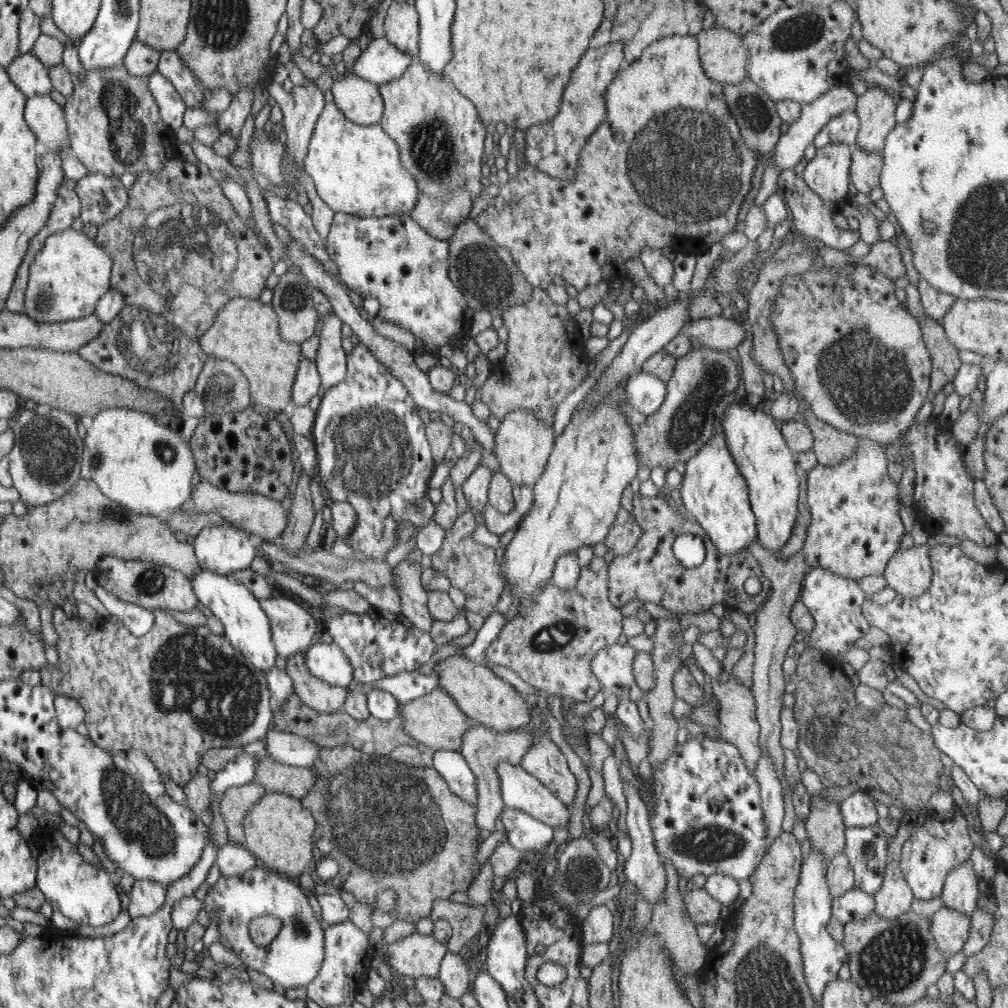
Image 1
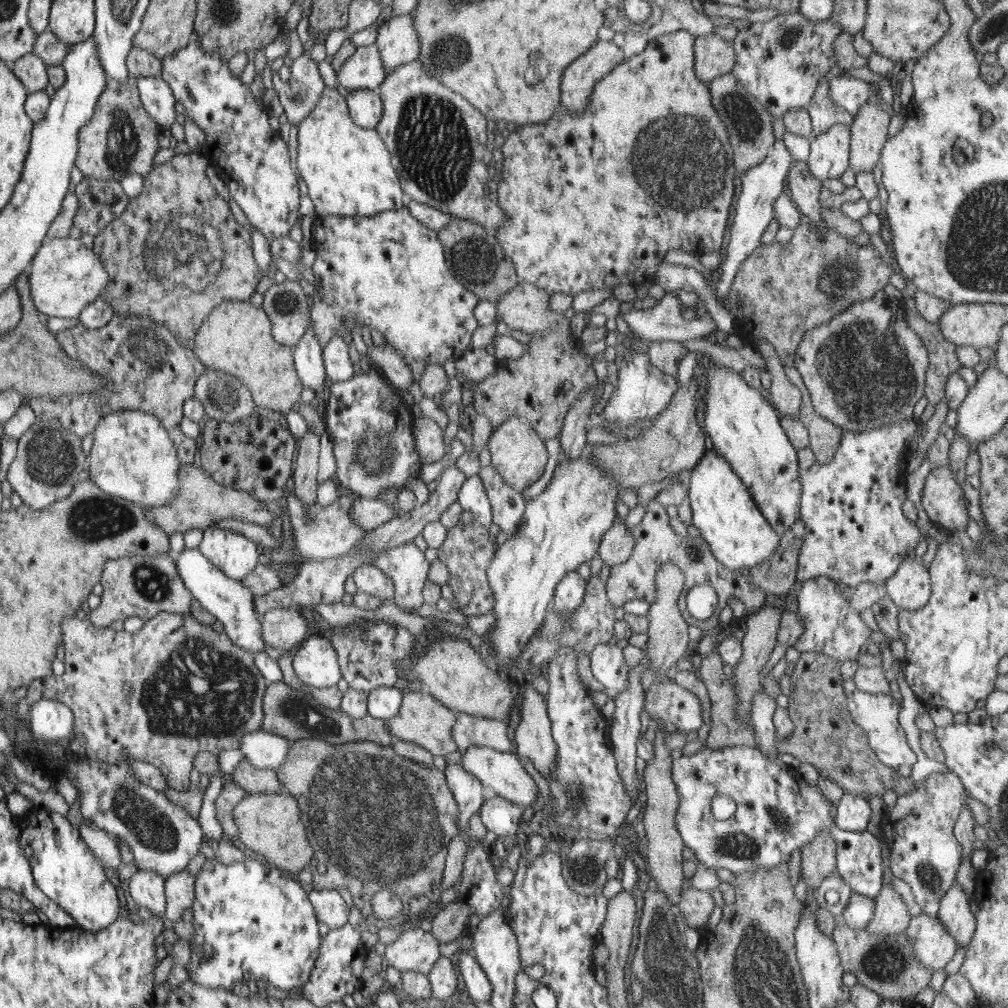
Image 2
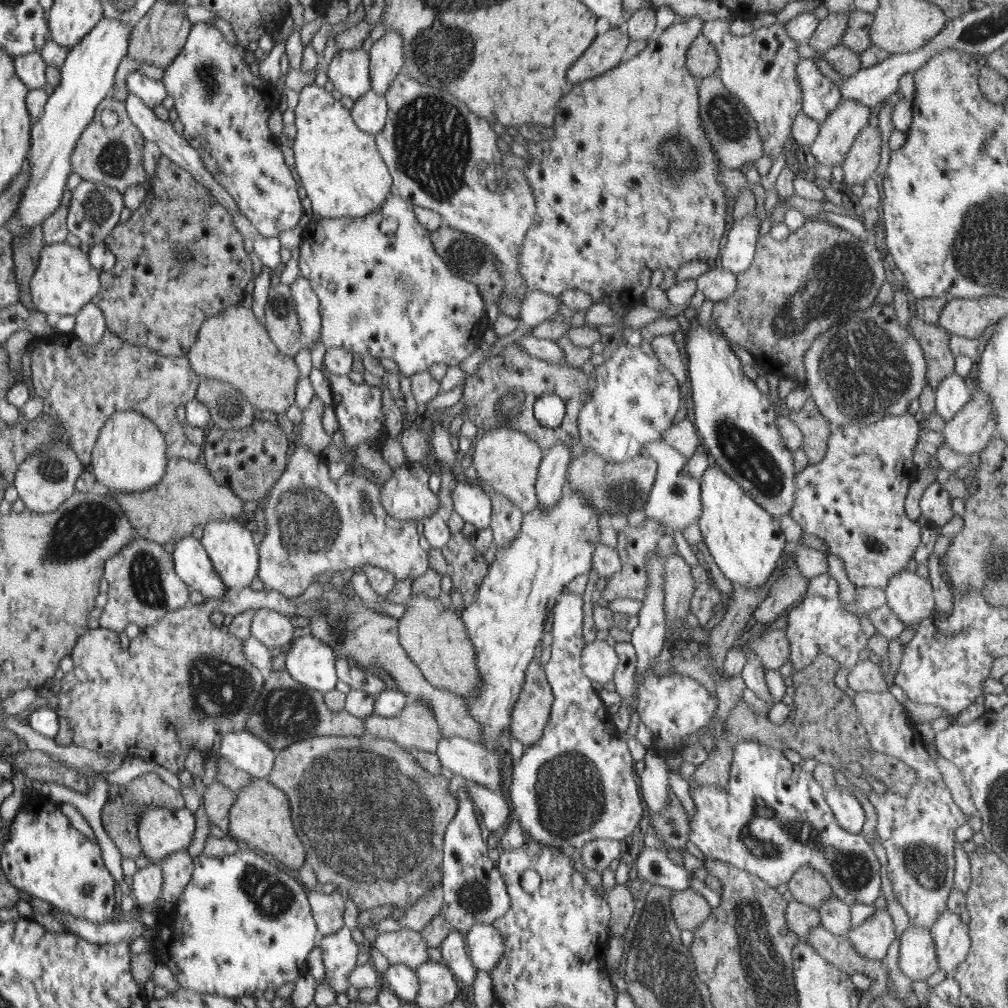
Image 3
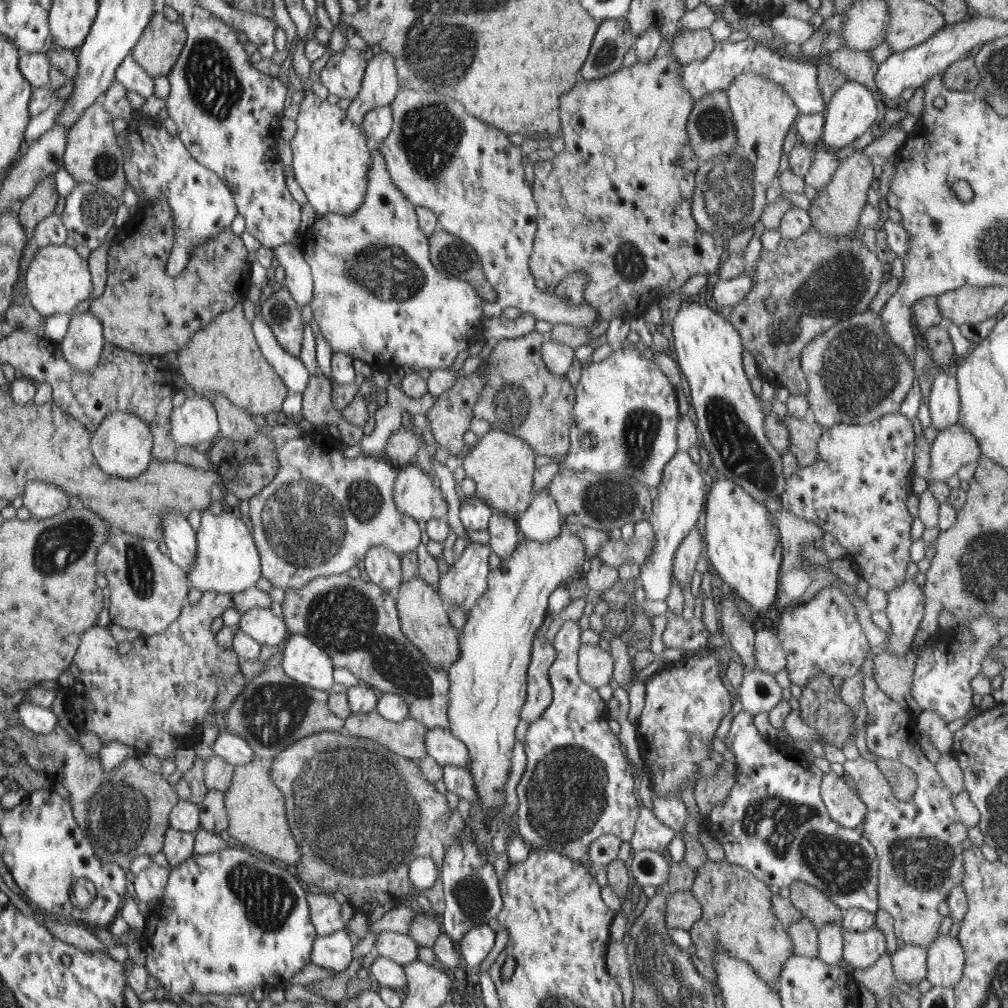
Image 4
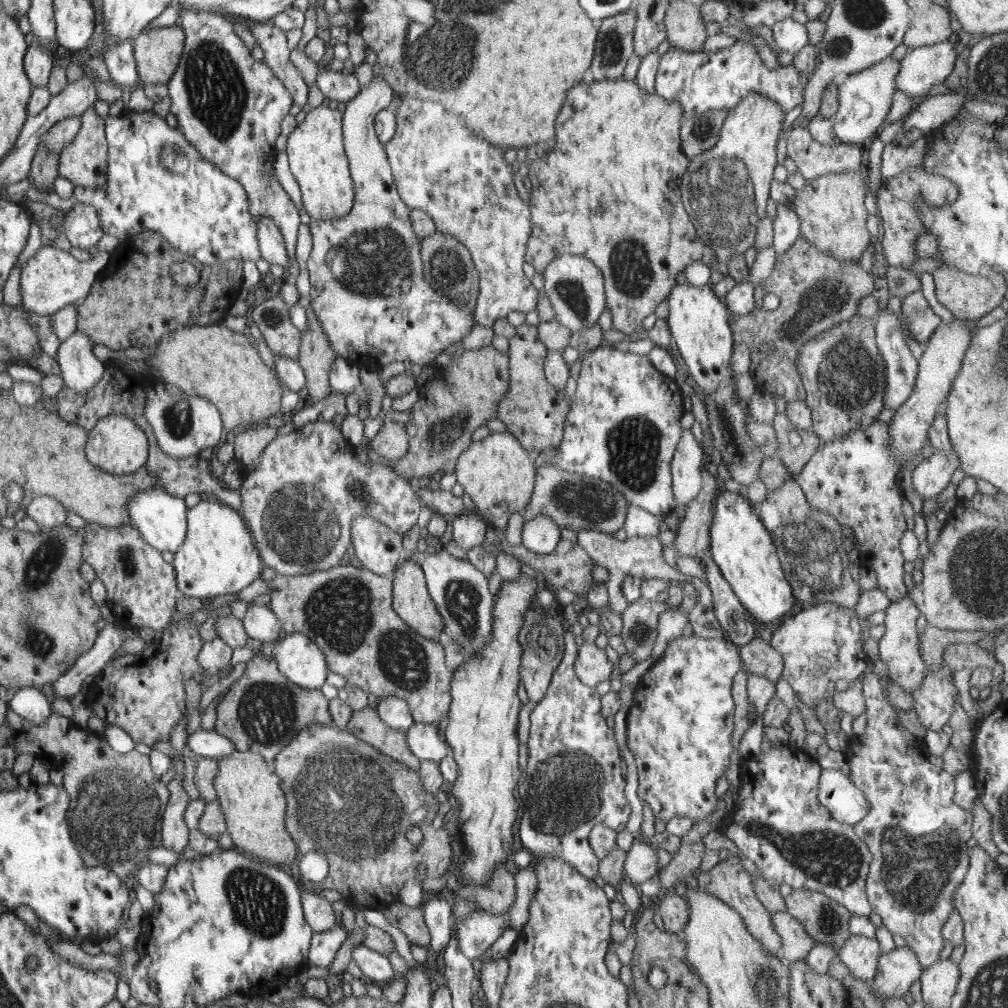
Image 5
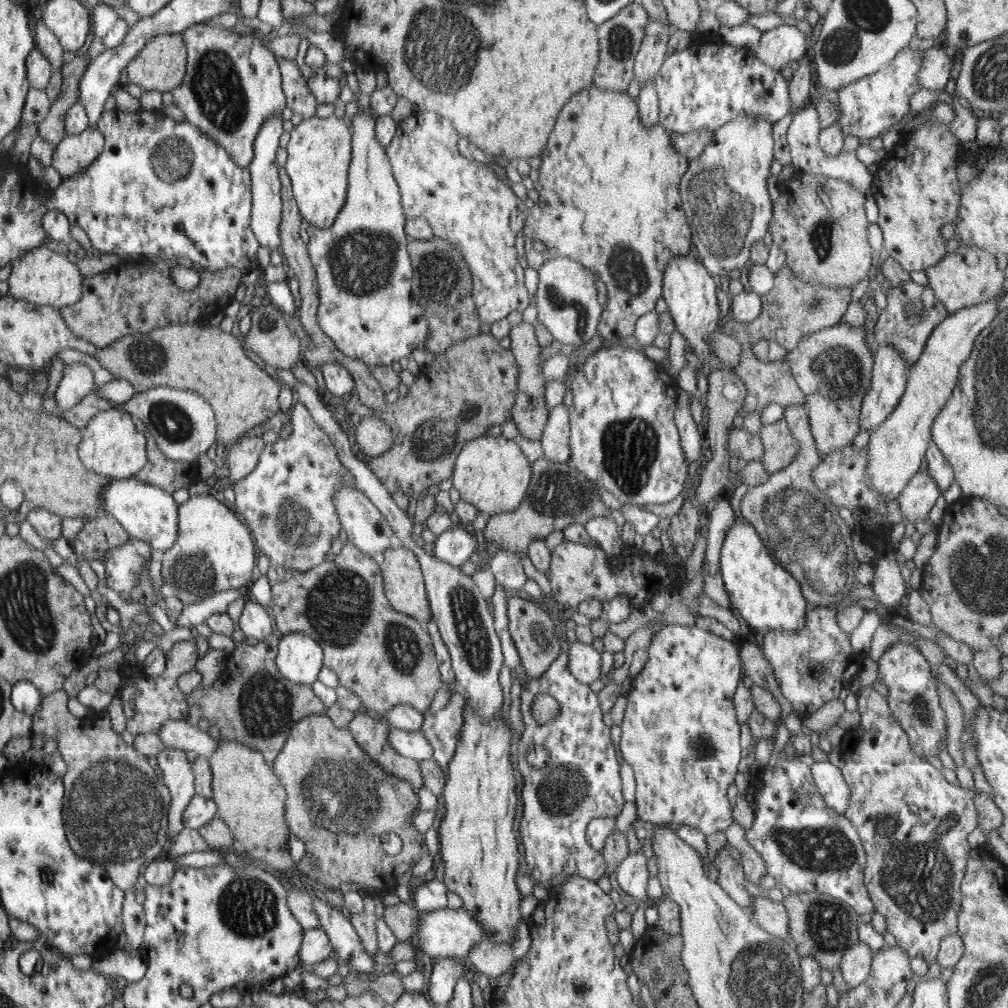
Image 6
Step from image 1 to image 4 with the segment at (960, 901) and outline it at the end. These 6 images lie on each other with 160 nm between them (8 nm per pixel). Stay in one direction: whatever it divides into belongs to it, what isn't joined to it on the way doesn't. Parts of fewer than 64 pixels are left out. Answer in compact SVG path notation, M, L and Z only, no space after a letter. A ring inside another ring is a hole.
M949 934L938 935L927 950L927 975L931 986L954 989L960 982L965 967L961 942Z

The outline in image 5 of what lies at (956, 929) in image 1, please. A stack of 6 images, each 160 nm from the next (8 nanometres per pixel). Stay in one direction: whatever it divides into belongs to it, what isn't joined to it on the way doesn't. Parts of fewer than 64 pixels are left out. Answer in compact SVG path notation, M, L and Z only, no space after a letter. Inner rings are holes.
M895 947L881 953L877 973L868 985L875 995L905 998L912 983L921 977L923 969L910 947Z

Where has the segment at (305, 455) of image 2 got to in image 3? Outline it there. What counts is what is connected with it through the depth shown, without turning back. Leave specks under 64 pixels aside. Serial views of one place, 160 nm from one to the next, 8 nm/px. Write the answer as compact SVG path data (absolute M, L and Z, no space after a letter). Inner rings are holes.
M316 395L310 400L308 408L302 411L301 442L316 454L320 454L332 441L331 436L322 427L323 413L324 404Z

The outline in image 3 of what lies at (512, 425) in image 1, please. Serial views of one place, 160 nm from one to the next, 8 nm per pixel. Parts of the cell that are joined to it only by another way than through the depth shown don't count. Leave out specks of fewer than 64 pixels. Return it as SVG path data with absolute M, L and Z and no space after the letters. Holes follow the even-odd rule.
M500 427L489 432L481 432L472 445L472 464L481 482L491 486L498 494L509 498L526 514L538 507L535 493L537 472L543 459L543 450L526 433L511 428Z

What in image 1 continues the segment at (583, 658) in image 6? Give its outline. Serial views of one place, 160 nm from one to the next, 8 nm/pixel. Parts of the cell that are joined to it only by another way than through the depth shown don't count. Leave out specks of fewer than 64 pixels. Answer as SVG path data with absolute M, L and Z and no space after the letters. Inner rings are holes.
M627 643L601 648L591 664L594 676L599 680L607 693L616 694L617 698L630 700L635 703L642 700L645 692L637 686L633 673L633 660L636 651Z

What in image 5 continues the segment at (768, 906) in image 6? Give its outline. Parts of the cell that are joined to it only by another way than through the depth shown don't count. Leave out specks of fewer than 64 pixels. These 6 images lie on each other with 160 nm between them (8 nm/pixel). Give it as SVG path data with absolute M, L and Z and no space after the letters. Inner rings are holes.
M772 911L771 921L781 938L782 956L787 961L802 960L815 945L804 927L788 912Z

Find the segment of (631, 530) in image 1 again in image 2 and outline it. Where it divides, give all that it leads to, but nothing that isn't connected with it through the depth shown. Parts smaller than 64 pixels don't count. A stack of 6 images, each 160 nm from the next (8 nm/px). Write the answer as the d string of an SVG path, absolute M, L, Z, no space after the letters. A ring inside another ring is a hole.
M618 518L610 530L604 534L597 551L603 564L608 564L610 567L626 562L634 549L634 537L631 529L624 525L623 519Z

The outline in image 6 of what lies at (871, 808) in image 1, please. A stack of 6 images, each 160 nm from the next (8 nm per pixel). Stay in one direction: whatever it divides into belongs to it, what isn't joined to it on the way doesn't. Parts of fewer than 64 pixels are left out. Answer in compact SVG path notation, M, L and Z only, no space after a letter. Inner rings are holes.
M814 762L812 777L824 803L837 814L845 815L850 806L850 788L838 766L830 762Z

